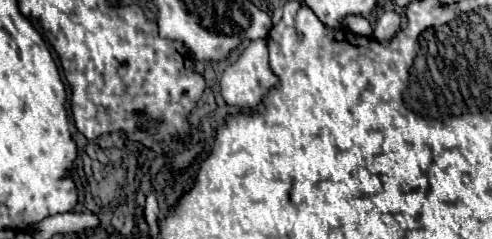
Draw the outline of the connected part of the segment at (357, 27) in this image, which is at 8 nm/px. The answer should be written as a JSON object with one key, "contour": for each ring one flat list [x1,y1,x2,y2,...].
{"contour":[[346,16,342,20,342,26,348,28,350,32,354,34,360,34,360,36,372,36,372,24,368,18,364,16]]}

